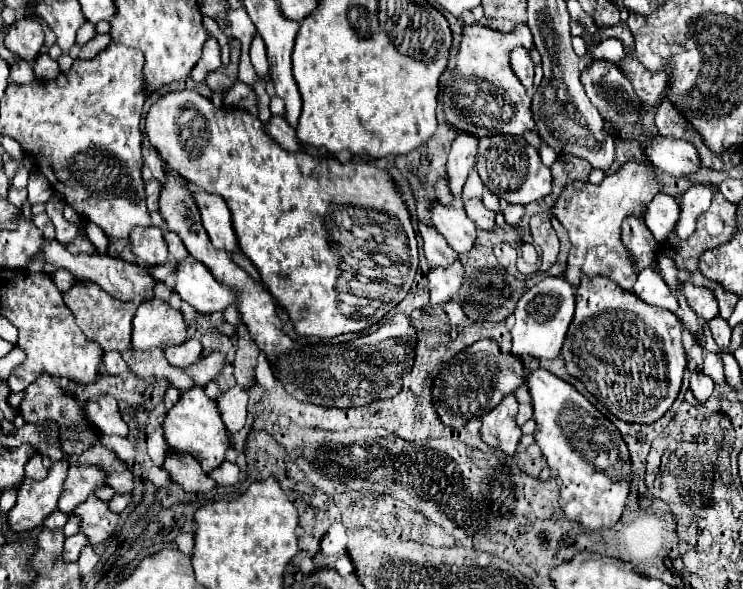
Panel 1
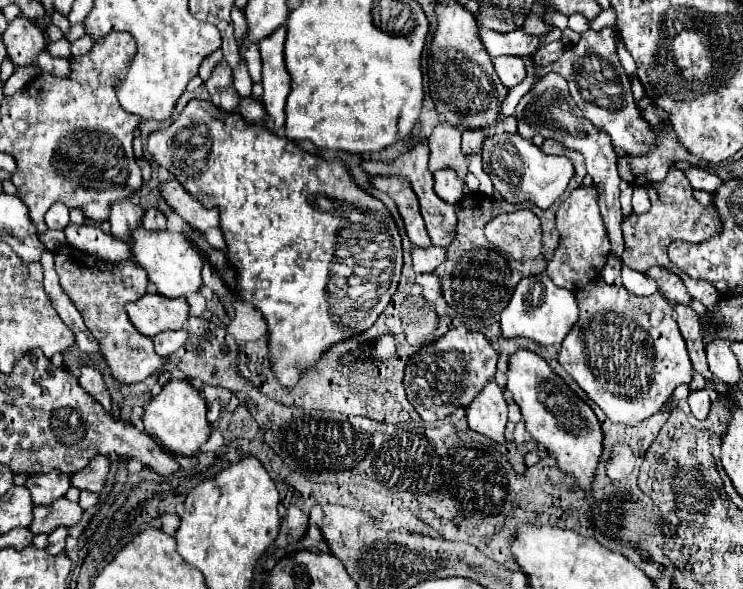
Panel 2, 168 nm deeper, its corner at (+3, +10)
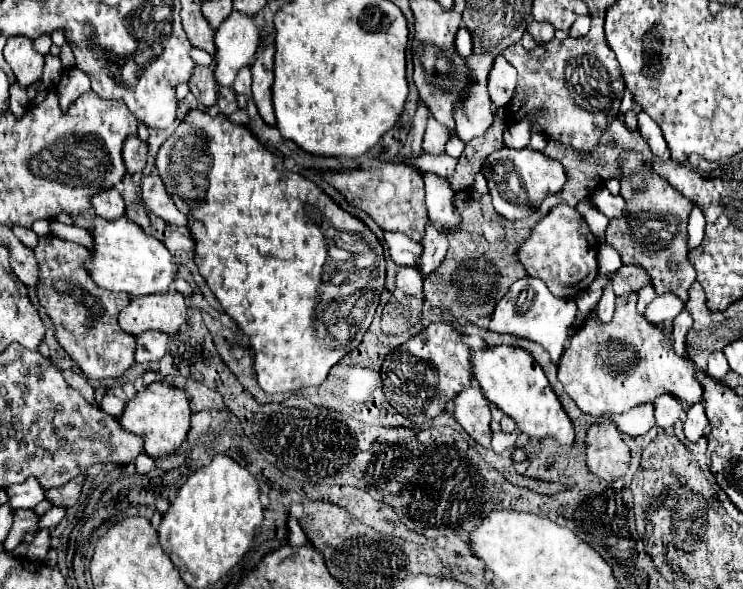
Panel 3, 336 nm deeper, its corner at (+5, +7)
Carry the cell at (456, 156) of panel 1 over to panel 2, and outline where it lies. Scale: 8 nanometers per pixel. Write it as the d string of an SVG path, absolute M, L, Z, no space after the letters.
M437 170L433 174L435 194L447 204L457 204L463 198L463 184L453 170Z

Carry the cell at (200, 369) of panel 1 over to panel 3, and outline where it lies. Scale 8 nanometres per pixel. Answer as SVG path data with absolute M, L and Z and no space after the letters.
M39 237L33 251L41 267L37 297L47 315L55 321L55 335L61 347L79 363L89 379L123 377L125 371L135 365L137 347L135 335L125 333L117 323L119 311L129 305L129 295L113 293L95 285L85 267L85 263L93 259L93 253L77 243L63 241L59 237Z

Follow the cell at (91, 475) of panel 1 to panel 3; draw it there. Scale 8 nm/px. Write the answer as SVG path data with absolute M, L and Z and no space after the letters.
M35 477L25 479L25 483L7 487L9 505L13 509L33 509L37 503L41 503L45 499L45 493L47 493L45 487L41 487Z

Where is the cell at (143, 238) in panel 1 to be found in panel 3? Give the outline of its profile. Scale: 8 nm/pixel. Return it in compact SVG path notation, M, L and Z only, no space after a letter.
M107 189L105 193L99 193L97 197L93 197L91 205L95 213L105 221L113 221L125 215L125 201L117 189Z

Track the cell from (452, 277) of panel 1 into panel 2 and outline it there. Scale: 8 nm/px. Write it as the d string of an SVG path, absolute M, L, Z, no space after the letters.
M411 246L411 258L413 258L413 270L417 274L433 272L441 262L445 262L445 248L439 246Z

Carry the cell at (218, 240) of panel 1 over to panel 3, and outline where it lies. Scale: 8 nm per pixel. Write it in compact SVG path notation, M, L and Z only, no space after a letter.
M147 175L141 179L141 189L143 189L143 203L147 209L151 209L157 217L161 217L169 225L189 225L187 215L183 215L171 195L165 191L165 185L159 175Z

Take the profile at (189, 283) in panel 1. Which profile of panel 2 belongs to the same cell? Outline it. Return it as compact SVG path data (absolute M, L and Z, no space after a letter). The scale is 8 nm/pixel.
M139 226L131 232L131 242L133 242L131 244L133 262L147 272L147 278L149 278L149 282L155 284L157 294L163 294L167 298L179 298L179 296L197 292L203 286L203 282L201 282L203 262L197 256L197 250L191 248L181 234L175 234L169 230L151 232L151 230L145 230L143 226Z

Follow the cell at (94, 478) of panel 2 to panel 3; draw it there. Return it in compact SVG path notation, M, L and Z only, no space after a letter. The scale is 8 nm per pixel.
M77 475L77 477L73 477L73 481L67 481L67 483L61 485L61 487L49 489L49 491L47 491L47 499L53 501L55 505L73 507L73 505L79 501L79 497L81 497L83 483L85 483L85 475Z

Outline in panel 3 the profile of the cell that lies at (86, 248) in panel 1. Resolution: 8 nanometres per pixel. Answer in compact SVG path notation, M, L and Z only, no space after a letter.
M13 227L13 233L17 235L17 239L23 243L23 245L27 245L27 247L33 247L33 245L37 245L37 233L33 231L33 229L27 229L27 227Z

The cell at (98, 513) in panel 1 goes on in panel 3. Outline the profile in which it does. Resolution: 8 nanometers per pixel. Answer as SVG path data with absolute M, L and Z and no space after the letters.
M19 509L15 511L15 519L13 519L13 529L9 531L9 537L5 539L5 549L7 551L13 551L27 533L35 535L39 531L39 521L41 521L41 515L37 515L33 509Z

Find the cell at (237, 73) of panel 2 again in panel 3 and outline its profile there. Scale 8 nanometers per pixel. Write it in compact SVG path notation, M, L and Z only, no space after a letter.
M233 11L217 29L217 81L225 87L233 87L237 73L253 61L259 47L259 17Z

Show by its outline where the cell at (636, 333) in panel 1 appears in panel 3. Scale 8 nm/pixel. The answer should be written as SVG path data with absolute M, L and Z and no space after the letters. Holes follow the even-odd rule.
M623 295L617 297L617 309L615 315L609 323L601 323L597 321L597 313L593 311L583 323L581 327L575 329L575 333L571 335L571 343L569 347L563 351L561 361L559 361L559 381L563 383L565 391L571 395L571 399L579 405L579 409L587 415L593 417L605 417L605 413L609 415L621 415L637 405L643 403L653 403L659 395L663 393L673 393L679 401L693 405L701 401L701 385L695 379L695 365L691 361L685 361L683 357L679 357L673 351L673 341L671 337L661 331L657 325L649 323L635 307L637 295ZM627 345L631 349L637 351L637 363L633 367L627 367Z

